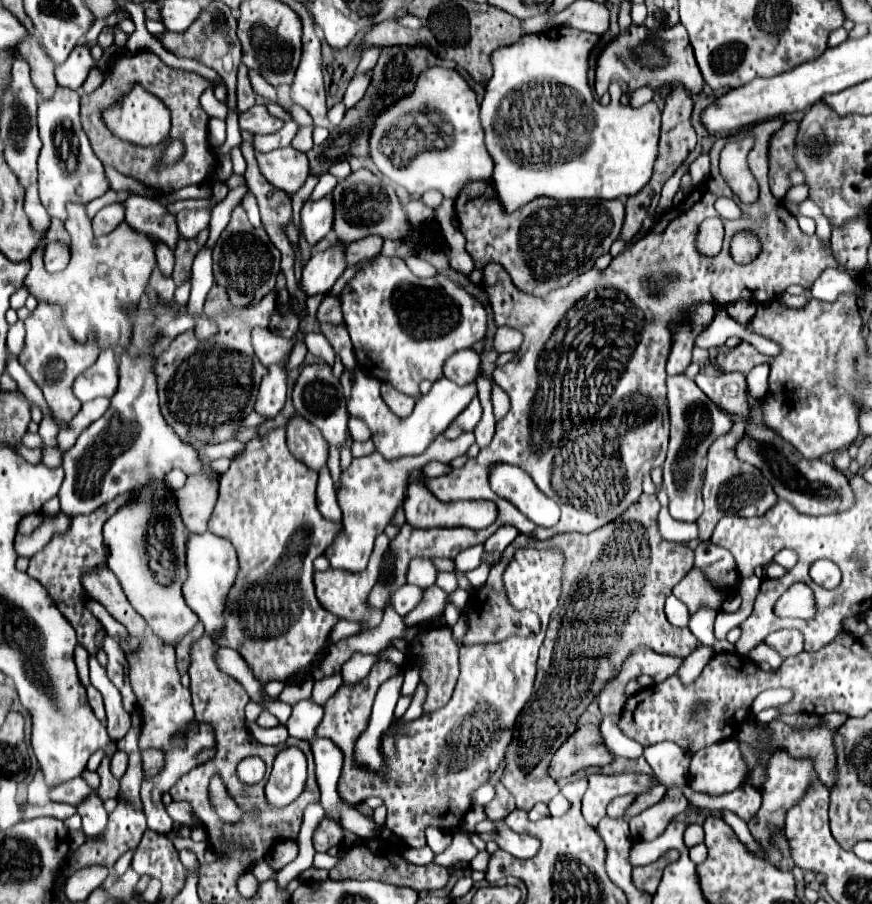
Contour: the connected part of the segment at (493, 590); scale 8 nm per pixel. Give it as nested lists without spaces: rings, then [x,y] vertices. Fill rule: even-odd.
[[[642,494],[640,500],[634,506],[630,506],[620,518],[598,528],[592,534],[563,533],[550,540],[542,540],[542,542],[532,536],[518,534],[516,540],[502,552],[500,562],[492,566],[490,576],[486,580],[486,588],[478,588],[470,594],[470,600],[468,600],[470,606],[466,610],[469,626],[466,635],[462,638],[462,644],[474,646],[474,644],[499,643],[500,624],[508,624],[510,608],[512,608],[506,600],[502,574],[506,570],[506,564],[512,560],[514,552],[522,546],[534,546],[534,548],[560,546],[566,552],[562,598],[560,598],[558,608],[550,616],[550,626],[544,638],[544,646],[540,648],[534,692],[516,720],[514,740],[506,748],[504,772],[500,778],[500,782],[516,798],[516,808],[520,810],[530,810],[536,802],[550,802],[558,794],[556,782],[548,776],[548,764],[552,760],[552,754],[556,752],[558,746],[562,746],[566,736],[576,730],[576,722],[582,714],[580,706],[588,706],[592,702],[592,692],[594,696],[600,692],[600,688],[620,670],[622,662],[631,652],[637,647],[648,646],[648,648],[654,648],[654,652],[658,654],[686,658],[698,646],[696,636],[688,628],[674,628],[666,620],[666,614],[664,614],[664,600],[672,594],[672,588],[694,566],[694,552],[684,544],[670,542],[660,536],[658,512],[660,512],[660,504],[656,496]],[[638,596],[642,596],[642,608],[634,608],[634,604],[638,604]]]

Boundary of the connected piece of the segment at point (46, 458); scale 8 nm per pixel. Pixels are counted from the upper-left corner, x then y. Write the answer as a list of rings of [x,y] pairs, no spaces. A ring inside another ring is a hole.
[[[44,448],[42,450],[42,464],[46,464],[46,466],[60,466],[62,464],[62,456],[60,456],[60,452],[56,452],[54,448]]]

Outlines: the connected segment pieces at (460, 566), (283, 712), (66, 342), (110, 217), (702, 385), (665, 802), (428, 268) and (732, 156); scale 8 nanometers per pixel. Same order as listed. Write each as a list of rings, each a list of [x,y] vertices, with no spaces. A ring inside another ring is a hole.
[[[474,546],[474,548],[464,550],[464,552],[454,560],[454,564],[456,564],[458,586],[460,586],[462,590],[466,590],[466,592],[472,588],[470,580],[466,578],[466,572],[470,572],[470,570],[474,570],[474,568],[478,568],[478,566],[482,564],[482,554],[484,554],[482,546]]]
[[[268,700],[268,712],[272,712],[280,720],[280,724],[286,724],[286,720],[290,718],[292,706],[284,704],[284,702],[272,702],[272,700]]]
[[[40,302],[38,308],[32,312],[32,316],[24,320],[24,324],[26,324],[26,348],[18,360],[22,362],[22,366],[28,370],[32,380],[44,392],[44,398],[46,398],[54,418],[60,422],[70,422],[82,406],[76,400],[76,396],[72,394],[72,382],[80,372],[84,372],[88,366],[92,366],[96,362],[98,348],[92,344],[76,342],[70,336],[66,324],[62,322],[60,308],[52,306],[52,304]]]
[[[110,204],[104,206],[92,220],[94,224],[94,232],[102,234],[102,232],[112,232],[118,224],[124,222],[124,208],[122,204]]]
[[[700,372],[694,382],[698,388],[728,414],[748,418],[750,406],[746,396],[746,378],[738,372],[732,374],[704,374]]]
[[[668,788],[666,796],[652,808],[642,810],[638,816],[630,818],[632,836],[638,840],[652,840],[664,832],[664,828],[688,806],[688,800],[682,794],[682,788]]]
[[[406,256],[404,262],[406,262],[406,266],[408,266],[416,276],[428,278],[428,276],[434,276],[434,274],[436,274],[436,268],[434,268],[432,264],[428,264],[426,260],[422,260],[420,256]]]
[[[746,136],[740,142],[728,142],[720,154],[720,170],[726,176],[726,182],[746,204],[754,203],[759,194],[758,184],[746,168],[746,156],[752,146],[754,136]]]

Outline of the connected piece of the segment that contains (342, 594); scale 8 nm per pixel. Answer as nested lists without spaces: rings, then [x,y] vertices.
[[[380,534],[376,538],[374,552],[372,552],[370,562],[368,562],[368,568],[364,572],[348,572],[348,570],[334,570],[334,568],[328,568],[326,572],[316,572],[314,574],[314,586],[316,586],[316,596],[318,596],[320,604],[328,612],[332,612],[332,614],[336,614],[336,616],[340,616],[344,620],[358,620],[358,622],[366,624],[368,628],[378,626],[380,620],[382,620],[382,612],[370,612],[366,600],[368,600],[370,590],[378,582],[382,558],[384,558],[384,552],[386,552],[388,544],[390,544],[390,538],[386,534]]]

